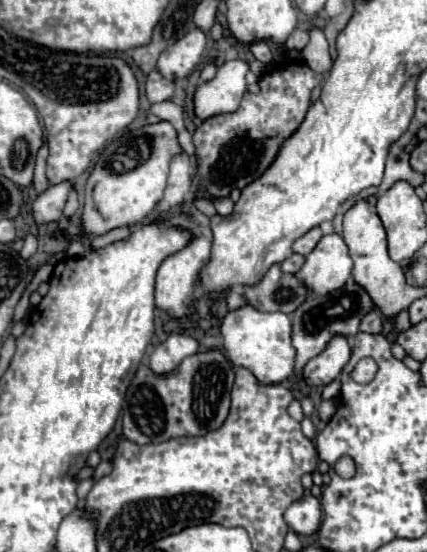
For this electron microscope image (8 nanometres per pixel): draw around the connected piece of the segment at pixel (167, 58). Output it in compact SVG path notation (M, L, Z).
M194 27L190 29L190 33L186 33L186 37L182 37L182 41L176 41L170 49L166 49L166 53L162 53L162 57L158 59L158 71L170 81L184 79L200 63L204 49L206 33Z

